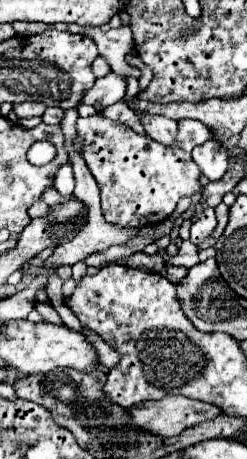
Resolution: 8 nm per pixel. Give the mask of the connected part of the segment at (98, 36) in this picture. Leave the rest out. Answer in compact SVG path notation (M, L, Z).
M86 26L84 32L86 38L90 38L96 46L102 58L106 58L106 62L112 66L114 74L124 74L130 72L130 76L140 76L140 72L132 66L126 64L124 56L132 50L134 40L132 40L132 32L128 26L120 26L118 30L108 30L102 32L98 26Z

